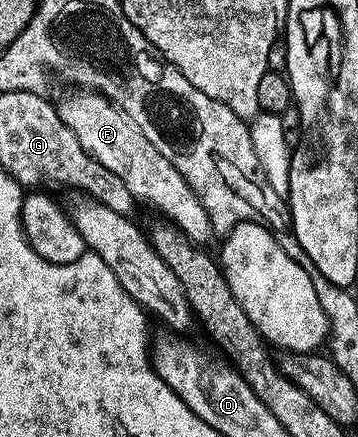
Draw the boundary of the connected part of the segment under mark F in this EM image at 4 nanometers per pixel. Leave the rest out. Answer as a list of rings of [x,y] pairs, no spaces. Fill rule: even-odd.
[[[71,90],[68,96],[57,100],[57,107],[61,122],[65,122],[65,126],[69,126],[73,134],[77,134],[77,142],[81,142],[83,149],[97,162],[101,162],[105,170],[113,170],[113,174],[117,174],[117,178],[125,182],[129,194],[140,205],[148,204],[149,207],[156,208],[161,215],[168,216],[166,219],[184,232],[192,243],[206,245],[205,242],[212,238],[213,231],[209,214],[205,212],[197,194],[178,172],[178,168],[173,166],[173,162],[145,138],[121,109],[100,92],[90,90]]]

